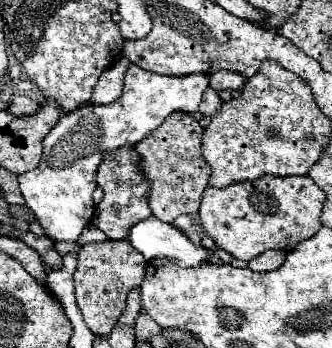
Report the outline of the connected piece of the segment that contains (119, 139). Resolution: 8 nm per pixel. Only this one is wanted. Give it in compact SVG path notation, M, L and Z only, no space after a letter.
M131 64L125 74L123 92L117 100L111 104L83 104L77 110L63 114L43 140L43 156L39 166L19 176L21 194L27 200L25 204L33 210L45 234L55 242L77 242L83 228L91 224L95 214L91 194L97 188L95 174L103 160L99 154L115 152L123 146L135 146L151 136L173 112L197 112L201 96L207 88L207 74L161 76Z

